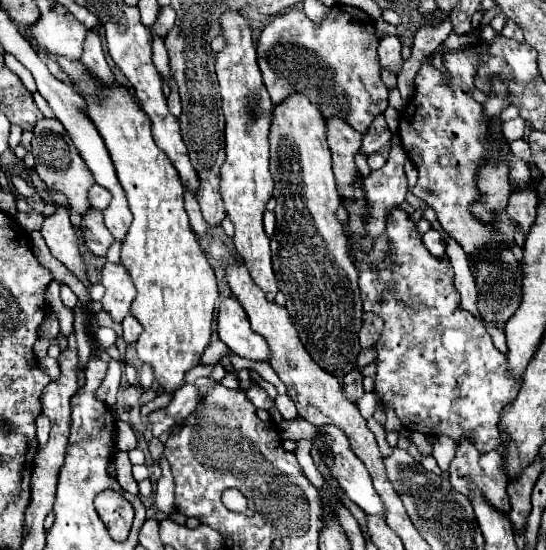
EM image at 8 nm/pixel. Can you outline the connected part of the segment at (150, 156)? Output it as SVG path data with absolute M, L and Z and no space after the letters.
M61 59L59 65L71 75L75 81L75 89L87 99L87 113L91 121L95 123L97 131L101 133L109 155L113 159L119 183L123 185L127 193L127 201L133 213L133 223L125 235L123 247L121 247L121 261L131 271L131 279L137 287L137 295L131 303L133 317L143 325L143 333L139 335L135 349L141 359L141 363L151 365L155 379L163 387L165 393L175 393L183 383L185 375L191 367L201 363L203 351L207 349L211 341L211 327L213 327L213 309L217 301L217 281L215 273L201 251L197 237L189 225L189 215L183 209L183 185L179 179L177 169L167 159L167 155L155 145L151 135L151 123L143 109L135 103L135 99L115 83L115 91L107 95L107 99L99 101L95 95L99 95L99 87L95 87L95 79L83 71L81 63L71 63L69 59Z

